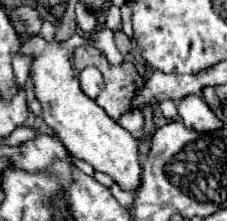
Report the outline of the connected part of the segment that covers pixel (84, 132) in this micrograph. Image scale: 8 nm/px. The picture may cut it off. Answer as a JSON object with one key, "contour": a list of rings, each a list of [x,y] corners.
{"contour":[[[77,33],[65,43],[45,43],[39,37],[21,39],[21,51],[35,59],[31,75],[35,95],[43,107],[43,119],[63,141],[69,155],[87,161],[95,171],[107,173],[123,191],[137,191],[141,185],[139,141],[81,91],[77,73],[69,61],[71,53],[79,45],[83,45],[83,37],[79,37]]]}

